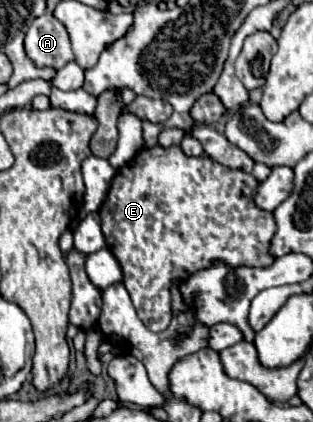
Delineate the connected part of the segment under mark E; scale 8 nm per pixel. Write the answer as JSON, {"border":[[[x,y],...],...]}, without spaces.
{"border":[[[152,146],[152,148],[144,148],[140,150],[134,160],[130,160],[126,166],[122,166],[118,172],[116,172],[116,178],[110,186],[110,192],[108,192],[108,198],[106,202],[102,204],[100,208],[100,218],[102,218],[102,232],[104,232],[104,238],[106,238],[106,244],[110,248],[110,252],[116,256],[122,272],[124,272],[124,286],[132,298],[132,304],[138,312],[138,318],[146,324],[146,328],[150,328],[152,332],[162,332],[168,328],[168,294],[170,294],[170,286],[172,286],[172,280],[174,278],[180,278],[180,280],[186,280],[190,274],[206,268],[212,260],[222,260],[230,266],[270,266],[272,264],[272,256],[268,254],[268,246],[270,246],[270,240],[276,232],[276,222],[274,222],[274,216],[272,212],[266,212],[262,208],[258,208],[254,204],[254,192],[258,188],[258,180],[248,174],[248,172],[242,172],[242,170],[232,170],[232,168],[226,168],[214,160],[210,160],[208,156],[198,156],[198,158],[192,158],[192,156],[186,156],[182,152],[182,148],[162,148],[162,146]]]}

